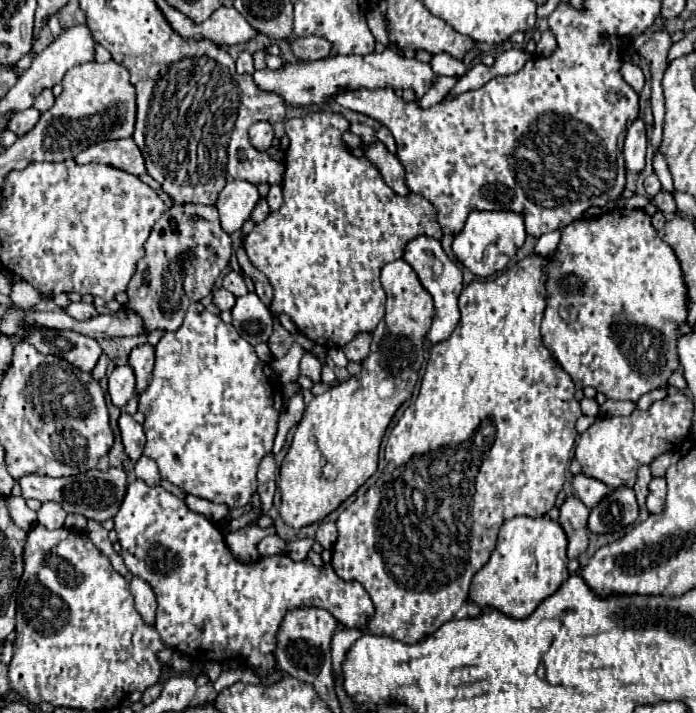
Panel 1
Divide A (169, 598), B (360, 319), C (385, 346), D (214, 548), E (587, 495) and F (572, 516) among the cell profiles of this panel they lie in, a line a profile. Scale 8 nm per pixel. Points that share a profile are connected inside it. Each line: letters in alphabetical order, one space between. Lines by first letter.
A D
B
C
E
F

